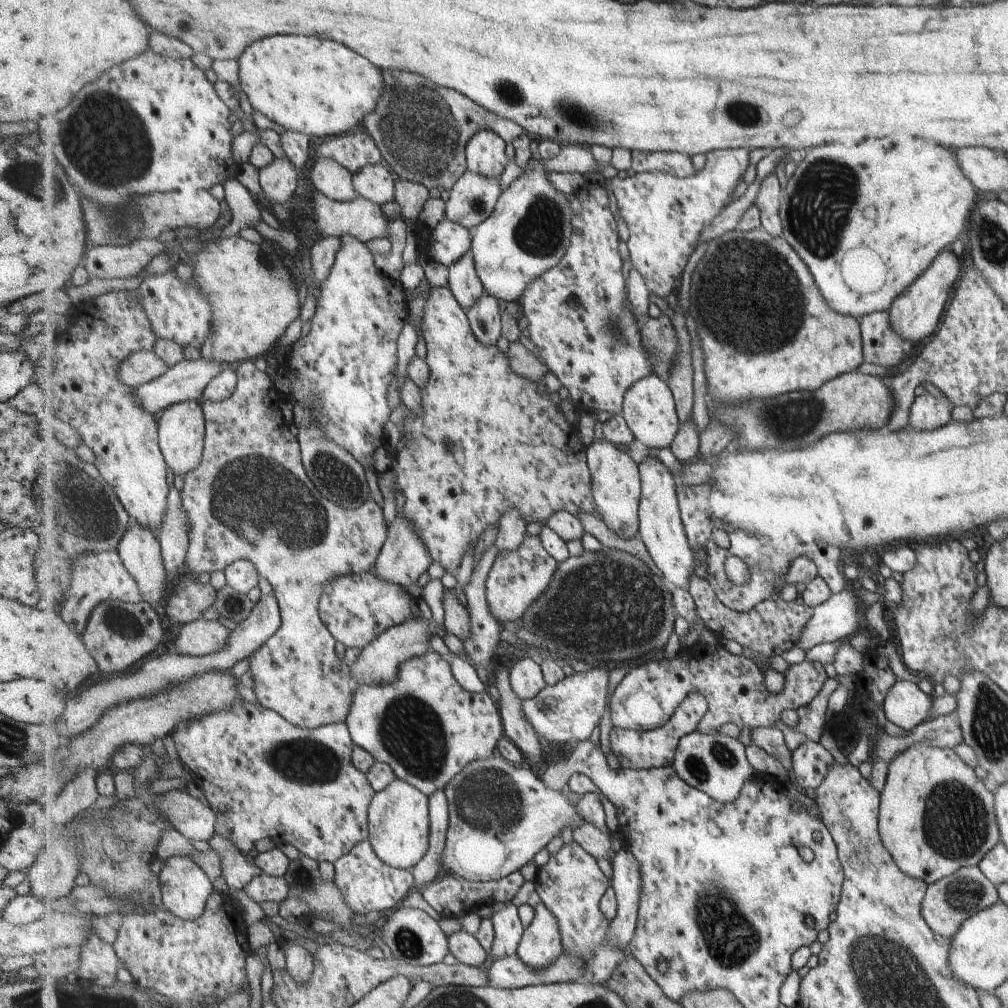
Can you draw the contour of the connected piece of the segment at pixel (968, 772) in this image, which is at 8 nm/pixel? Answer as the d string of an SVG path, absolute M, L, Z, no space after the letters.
M910 744L887 767L879 815L882 841L906 875L931 884L958 868L977 865L997 845L993 803L982 780L953 749Z

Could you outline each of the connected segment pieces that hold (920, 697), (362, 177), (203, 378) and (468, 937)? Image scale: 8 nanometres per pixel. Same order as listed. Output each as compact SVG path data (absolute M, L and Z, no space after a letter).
M895 680L884 701L886 719L903 730L925 720L929 712L927 696L913 682Z
M383 164L367 165L359 169L353 177L359 197L369 199L378 205L396 200L396 182Z
M201 358L196 360L185 359L183 362L176 364L158 379L142 384L136 392L138 401L144 409L151 411L154 415L160 415L164 410L167 410L174 404L195 401L203 402L204 392L207 385L213 378L220 375L225 370L226 364L219 359Z
M465 930L448 937L450 952L459 963L472 967L483 966L489 953L483 948L479 939Z

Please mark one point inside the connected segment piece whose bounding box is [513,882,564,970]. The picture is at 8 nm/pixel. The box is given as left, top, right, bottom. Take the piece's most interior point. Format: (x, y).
(541, 945)

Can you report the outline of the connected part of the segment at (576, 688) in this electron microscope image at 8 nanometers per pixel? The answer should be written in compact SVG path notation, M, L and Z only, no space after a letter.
M595 666L587 672L567 675L559 684L546 687L531 700L523 700L525 714L537 734L549 739L554 746L571 740L586 741L601 722L609 703L609 666Z

